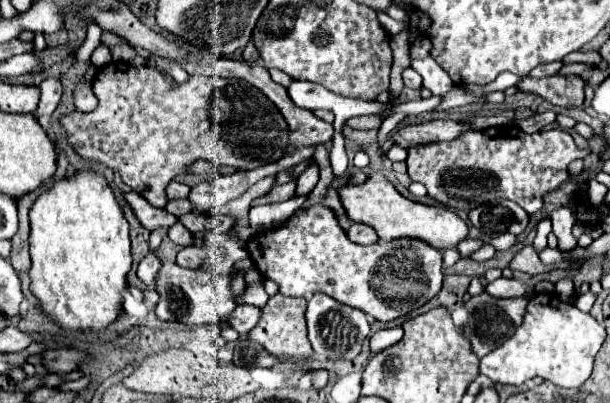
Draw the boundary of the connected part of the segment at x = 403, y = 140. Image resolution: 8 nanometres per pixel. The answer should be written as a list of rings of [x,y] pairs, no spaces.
[[[427,121],[417,125],[407,125],[401,131],[393,135],[393,141],[405,149],[435,141],[453,141],[473,129],[471,125],[459,123],[459,121]]]

